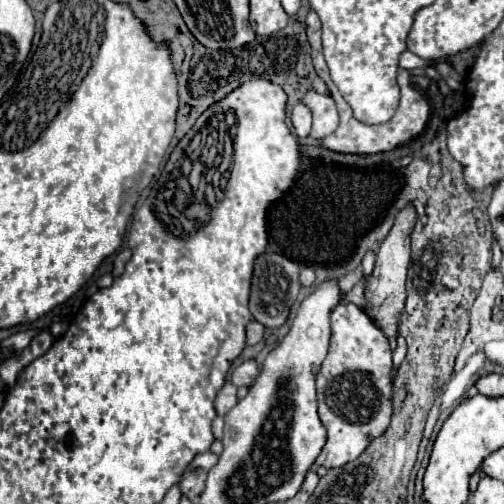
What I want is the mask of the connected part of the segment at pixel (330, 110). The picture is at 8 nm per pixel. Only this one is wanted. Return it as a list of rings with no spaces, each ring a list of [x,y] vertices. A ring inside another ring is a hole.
[[[308,92],[304,96],[304,104],[312,110],[312,116],[314,116],[310,136],[316,136],[316,138],[330,136],[338,126],[338,110],[334,100],[318,92]]]

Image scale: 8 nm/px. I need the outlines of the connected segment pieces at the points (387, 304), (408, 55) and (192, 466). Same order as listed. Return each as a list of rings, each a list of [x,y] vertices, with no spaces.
[[[406,206],[398,218],[396,218],[396,224],[392,228],[392,232],[388,234],[388,238],[380,244],[380,250],[376,254],[376,264],[374,264],[374,272],[372,276],[366,280],[366,286],[372,288],[372,292],[376,292],[382,300],[380,304],[380,310],[378,310],[378,320],[376,324],[380,326],[380,330],[386,334],[386,338],[390,340],[390,346],[392,350],[396,348],[396,338],[398,338],[398,322],[400,322],[400,316],[402,316],[402,306],[406,302],[406,272],[408,272],[408,264],[410,264],[410,232],[412,232],[412,226],[416,222],[416,212],[412,210],[412,206]]]
[[[406,50],[406,52],[402,52],[402,56],[400,56],[400,66],[402,68],[406,68],[406,70],[412,70],[412,68],[426,68],[426,60],[422,60],[420,56],[416,56],[414,52],[410,52],[410,50]]]
[[[202,452],[198,454],[186,468],[182,480],[180,480],[180,492],[182,496],[186,496],[188,500],[196,500],[202,490],[204,490],[204,484],[206,484],[206,474],[208,470],[218,462],[218,456],[214,452]]]

